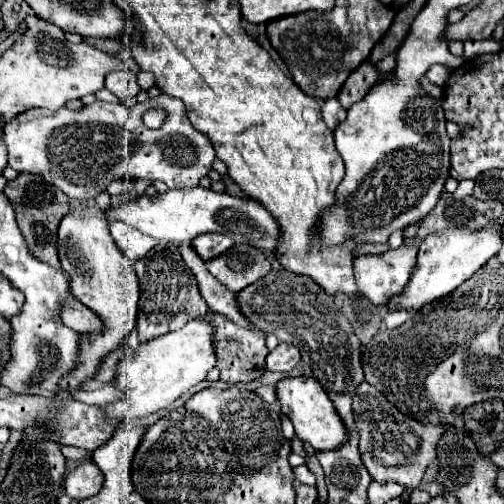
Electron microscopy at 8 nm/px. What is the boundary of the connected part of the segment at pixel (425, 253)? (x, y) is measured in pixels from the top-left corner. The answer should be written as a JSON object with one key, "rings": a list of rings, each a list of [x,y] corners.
{"rings":[[[448,228],[434,234],[428,234],[418,246],[416,266],[404,290],[390,298],[388,310],[420,310],[424,304],[440,300],[454,292],[464,280],[478,272],[500,248],[500,230],[466,230],[466,228]]]}

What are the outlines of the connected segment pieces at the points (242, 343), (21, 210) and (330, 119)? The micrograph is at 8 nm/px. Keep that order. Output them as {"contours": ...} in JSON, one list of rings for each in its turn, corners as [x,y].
{"contours":[[[[210,312],[206,316],[206,322],[210,322],[214,328],[212,342],[214,342],[214,350],[216,350],[216,368],[220,370],[220,382],[248,384],[248,382],[258,380],[266,372],[266,356],[270,350],[264,344],[264,334],[242,328],[232,320],[228,322],[228,318],[224,318],[224,314],[216,314],[216,312]]],[[[20,174],[16,180],[8,182],[4,188],[4,194],[8,196],[8,200],[14,208],[18,228],[20,228],[30,252],[36,258],[42,258],[42,262],[48,262],[50,266],[60,268],[58,254],[56,254],[56,230],[58,230],[60,218],[70,210],[70,198],[56,186],[48,184],[44,178],[32,176],[32,174]]],[[[330,98],[322,104],[322,118],[324,118],[326,126],[330,130],[334,130],[338,126],[338,122],[342,122],[346,118],[346,110],[340,106],[340,102],[336,98]]]]}

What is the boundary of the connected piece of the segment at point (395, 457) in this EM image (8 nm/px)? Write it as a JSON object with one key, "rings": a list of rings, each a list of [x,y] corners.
{"rings":[[[362,382],[356,388],[352,412],[356,418],[356,426],[360,432],[360,456],[376,482],[398,482],[408,490],[418,488],[428,464],[434,460],[436,442],[444,432],[444,426],[422,424],[402,412],[394,404],[390,404],[380,390]]]}

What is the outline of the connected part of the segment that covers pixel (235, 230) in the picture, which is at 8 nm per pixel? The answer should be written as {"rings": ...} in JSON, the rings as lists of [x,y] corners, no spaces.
{"rings":[[[200,186],[188,190],[168,190],[166,194],[156,196],[138,196],[136,202],[126,202],[120,208],[110,208],[106,212],[108,220],[124,220],[136,230],[154,236],[162,242],[184,242],[188,244],[192,238],[218,232],[232,234],[234,242],[244,242],[252,246],[266,248],[268,254],[276,254],[280,246],[280,224],[268,210],[254,198],[238,198],[230,194],[218,194],[214,190],[204,190]]]}

